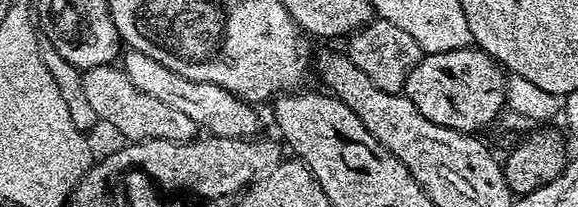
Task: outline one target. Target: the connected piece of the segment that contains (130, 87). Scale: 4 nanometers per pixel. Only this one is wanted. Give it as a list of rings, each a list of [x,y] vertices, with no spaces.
[[[103,64],[87,69],[83,73],[84,81],[80,84],[80,92],[88,103],[96,120],[114,122],[118,130],[124,135],[125,141],[139,141],[148,139],[168,139],[176,143],[186,143],[197,139],[198,126],[186,114],[174,110],[166,102],[152,98],[138,88],[126,76],[123,67]]]

